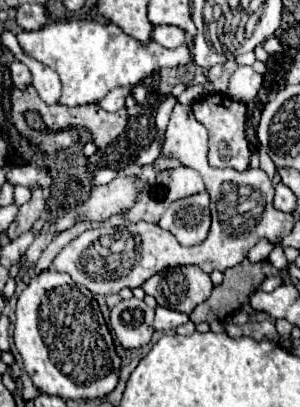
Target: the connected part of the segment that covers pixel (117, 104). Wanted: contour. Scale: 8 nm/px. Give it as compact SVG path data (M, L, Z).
M120 86L120 88L114 88L112 92L108 92L102 100L100 100L100 106L106 110L106 112L116 112L120 108L124 108L124 100L126 96L130 94L130 86Z

